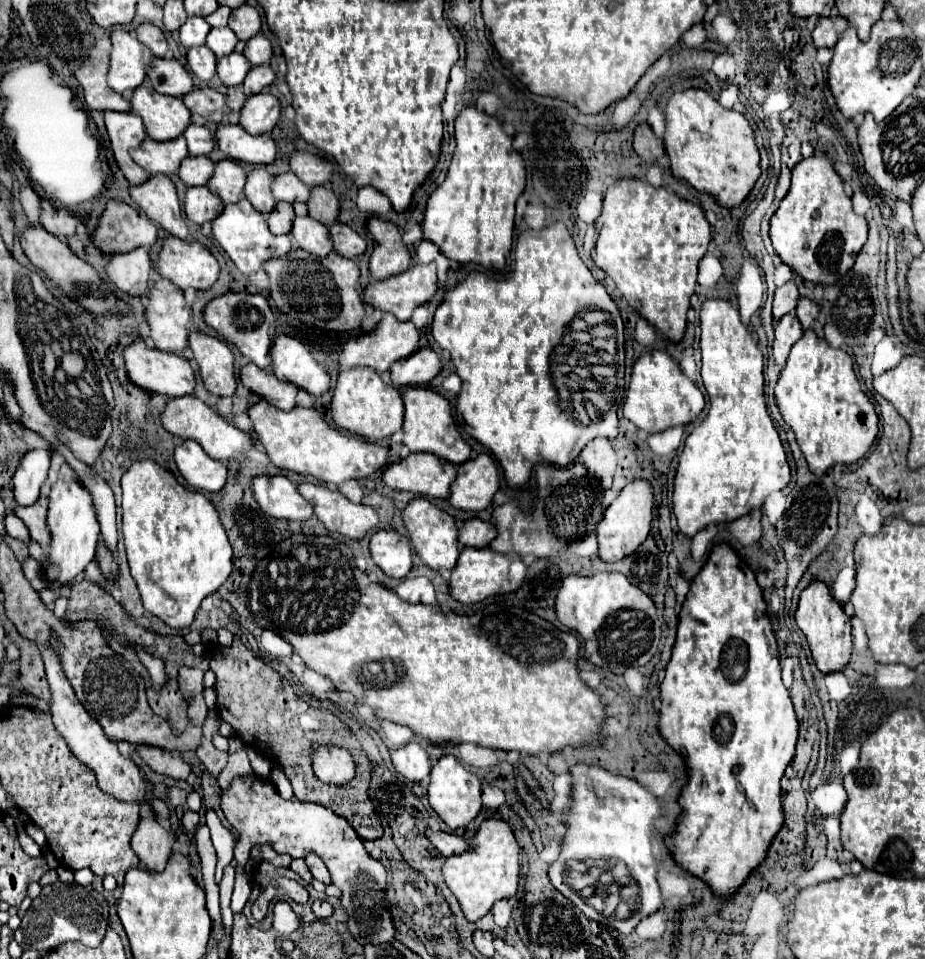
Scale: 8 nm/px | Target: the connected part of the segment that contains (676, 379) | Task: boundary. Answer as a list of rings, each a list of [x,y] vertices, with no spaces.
[[[647,351],[635,361],[629,391],[623,405],[623,417],[637,425],[637,429],[643,429],[645,433],[653,435],[677,425],[687,425],[703,411],[703,407],[703,393],[667,353]]]

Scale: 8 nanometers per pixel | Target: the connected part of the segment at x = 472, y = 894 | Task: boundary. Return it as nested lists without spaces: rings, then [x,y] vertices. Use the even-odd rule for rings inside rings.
[[[499,819],[483,821],[481,827],[477,829],[477,835],[471,839],[469,849],[467,849],[465,839],[455,835],[455,833],[427,829],[425,835],[435,845],[435,849],[447,858],[443,863],[441,873],[443,873],[443,879],[445,879],[447,887],[457,897],[457,901],[461,905],[461,911],[463,911],[467,921],[479,921],[483,915],[489,913],[489,909],[493,907],[495,901],[509,899],[517,893],[519,845],[513,837],[511,827],[505,821],[499,821]]]

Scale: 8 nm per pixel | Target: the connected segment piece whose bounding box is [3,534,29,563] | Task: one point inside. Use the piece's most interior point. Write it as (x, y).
(20, 549)

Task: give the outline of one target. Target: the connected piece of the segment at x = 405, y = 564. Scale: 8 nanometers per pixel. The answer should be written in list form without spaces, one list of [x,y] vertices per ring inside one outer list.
[[[379,529],[371,535],[371,557],[375,565],[389,577],[403,579],[411,571],[411,545],[409,539],[395,529]]]

